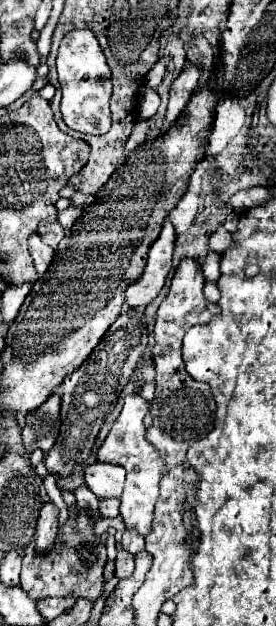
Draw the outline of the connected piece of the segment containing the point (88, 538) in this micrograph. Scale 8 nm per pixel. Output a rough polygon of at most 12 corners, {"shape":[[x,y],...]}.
{"shape":[[69,508],[55,546],[25,546],[29,598],[103,596],[105,540]]}

